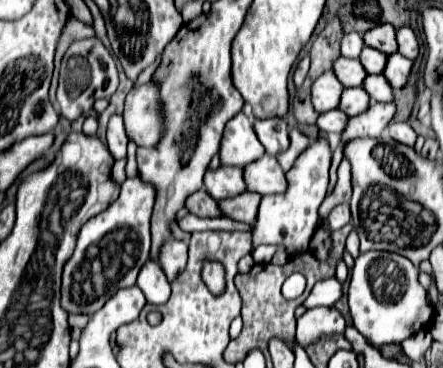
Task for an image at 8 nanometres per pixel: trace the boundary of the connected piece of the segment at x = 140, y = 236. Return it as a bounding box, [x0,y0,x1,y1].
[61,175,157,315]

